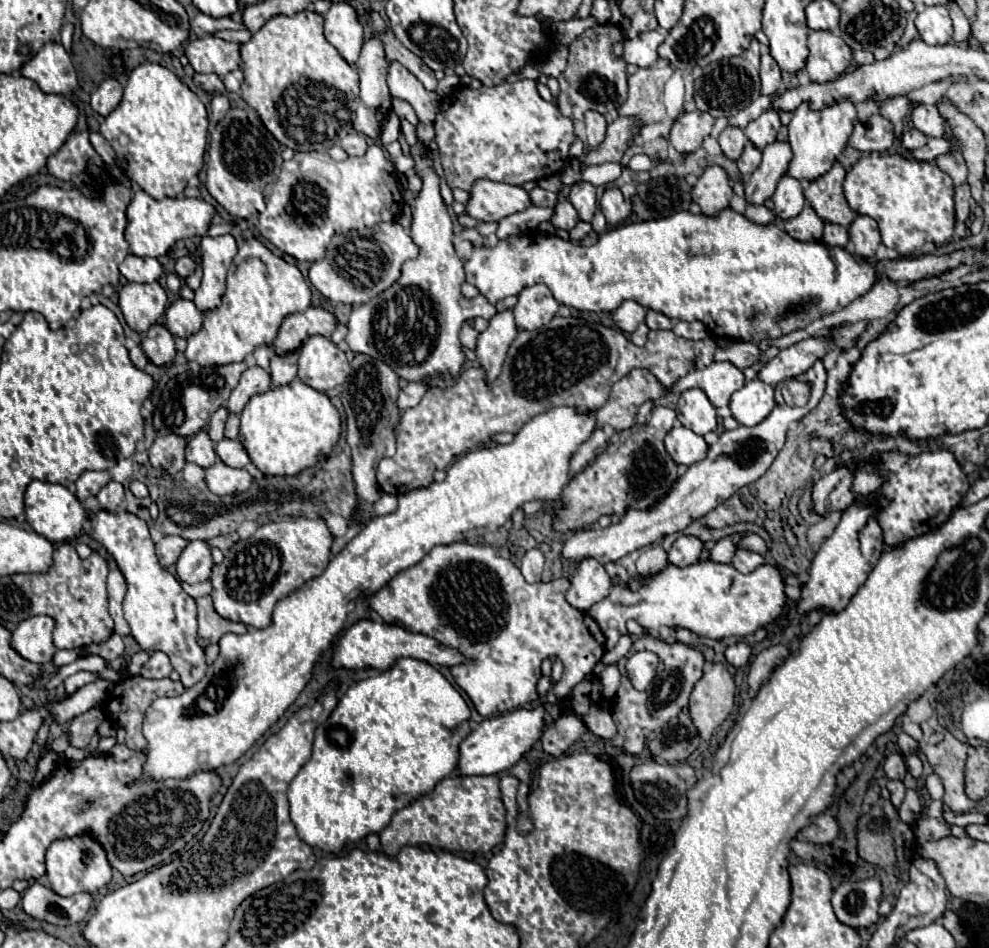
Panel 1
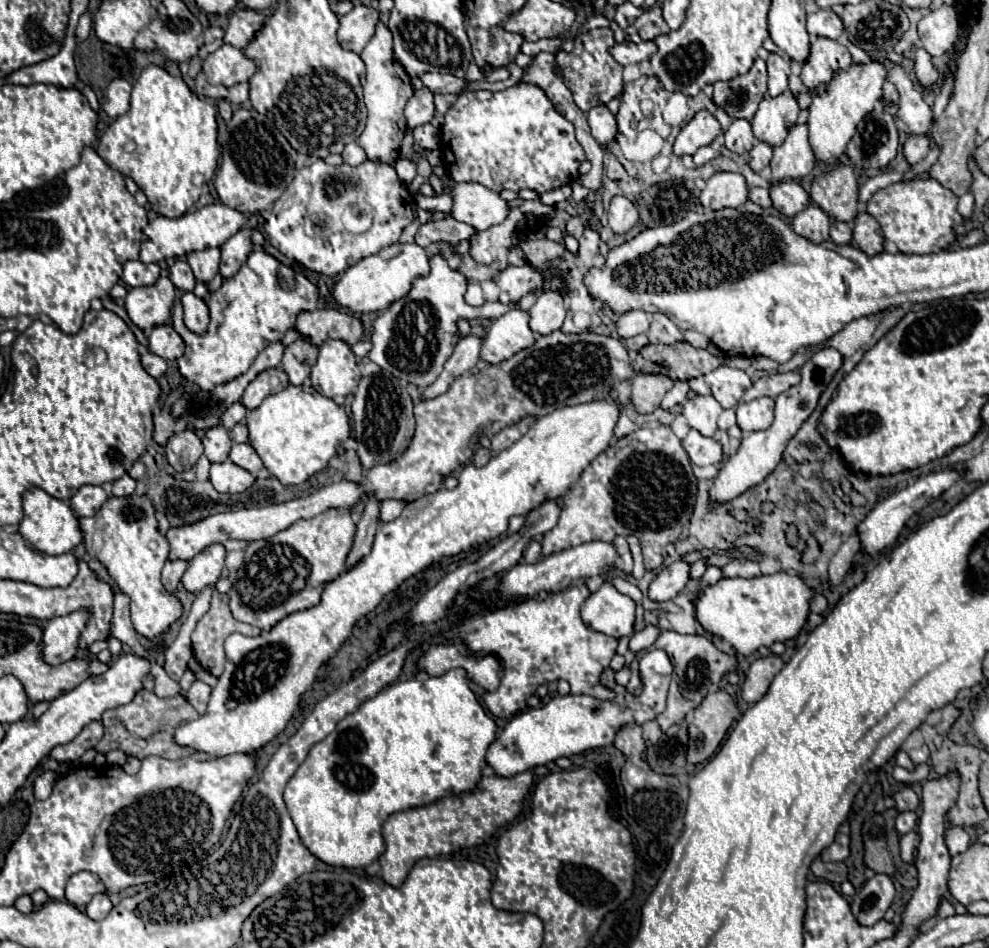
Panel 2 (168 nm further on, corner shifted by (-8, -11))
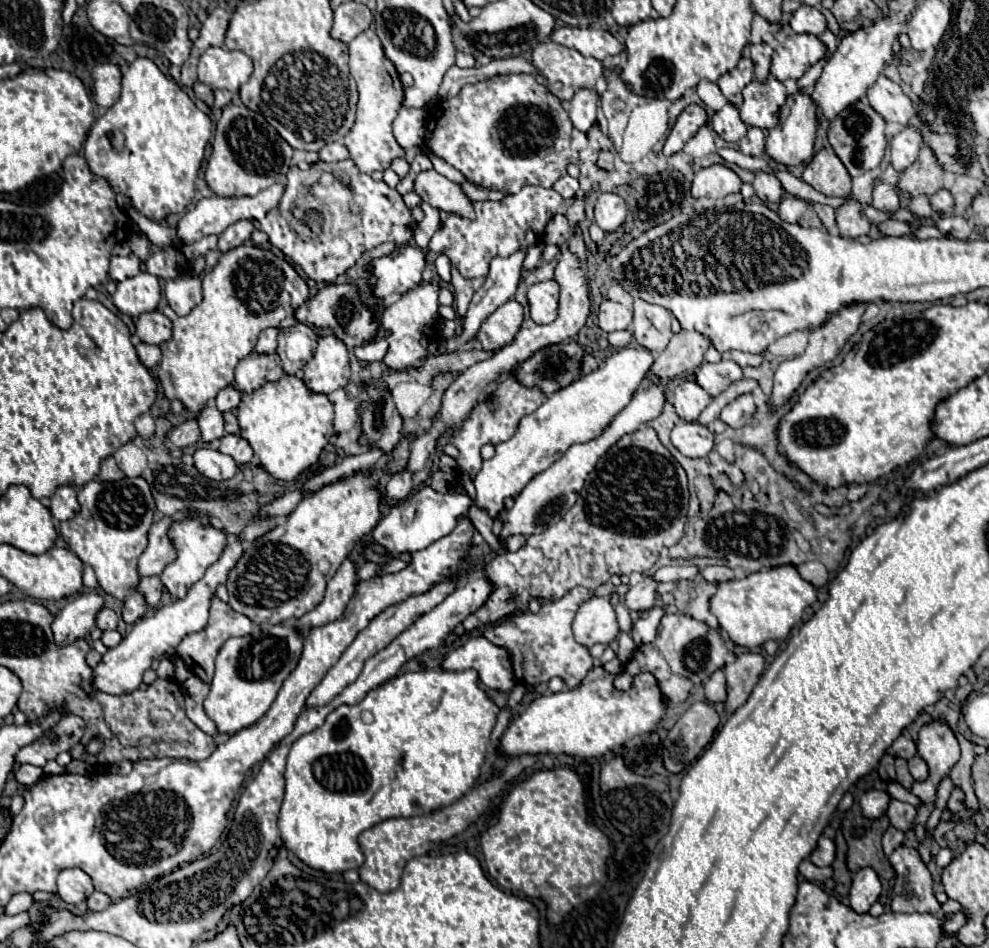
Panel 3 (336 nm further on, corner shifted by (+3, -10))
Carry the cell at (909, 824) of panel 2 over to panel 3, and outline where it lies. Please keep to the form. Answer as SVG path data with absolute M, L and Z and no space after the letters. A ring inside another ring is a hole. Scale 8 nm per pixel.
M888 827L884 837L882 837L882 847L884 847L884 853L890 855L890 851L894 851L894 847L898 847L900 843L904 841L904 833L896 827Z

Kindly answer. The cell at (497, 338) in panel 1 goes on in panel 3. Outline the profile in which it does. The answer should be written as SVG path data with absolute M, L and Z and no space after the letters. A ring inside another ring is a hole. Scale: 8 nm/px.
M508 301L500 305L492 315L488 315L478 331L478 341L482 351L496 353L510 345L516 333L522 327L522 307L516 301Z

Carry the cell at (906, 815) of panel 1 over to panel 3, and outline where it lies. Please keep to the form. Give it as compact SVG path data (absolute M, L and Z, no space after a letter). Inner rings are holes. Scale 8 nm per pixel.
M900 845L888 857L896 869L892 911L898 913L928 913L938 915L940 903L932 893L932 875L922 863L920 853L914 847Z

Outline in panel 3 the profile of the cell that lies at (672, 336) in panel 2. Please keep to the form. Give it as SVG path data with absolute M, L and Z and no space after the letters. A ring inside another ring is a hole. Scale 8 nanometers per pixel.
M634 299L634 321L630 329L638 345L652 353L662 353L674 335L670 319L672 315L664 307L654 307L642 299Z

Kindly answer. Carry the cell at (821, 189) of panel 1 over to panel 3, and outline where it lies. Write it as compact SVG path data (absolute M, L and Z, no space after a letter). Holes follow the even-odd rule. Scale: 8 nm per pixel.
M822 149L806 165L802 179L826 197L846 197L850 193L850 175L834 151Z

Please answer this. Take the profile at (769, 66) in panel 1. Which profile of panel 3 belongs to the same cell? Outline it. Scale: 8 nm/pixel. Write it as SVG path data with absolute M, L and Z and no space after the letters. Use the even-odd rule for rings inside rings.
M752 43L750 45L750 57L754 61L754 75L756 75L756 81L764 83L770 75L770 65L772 65L772 47L766 45L766 43Z

